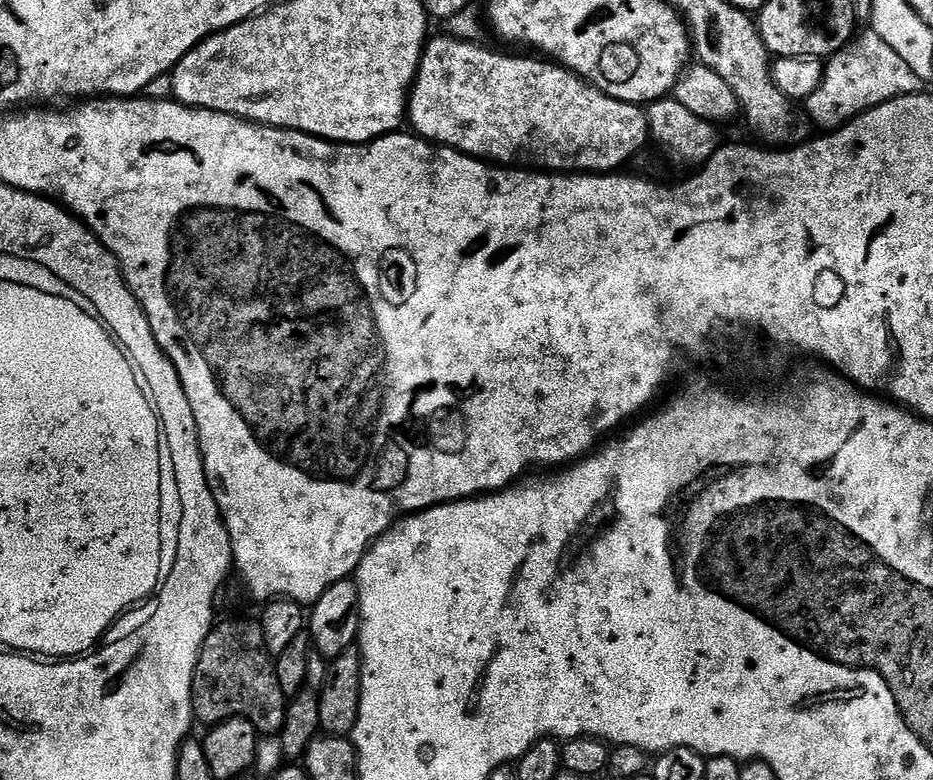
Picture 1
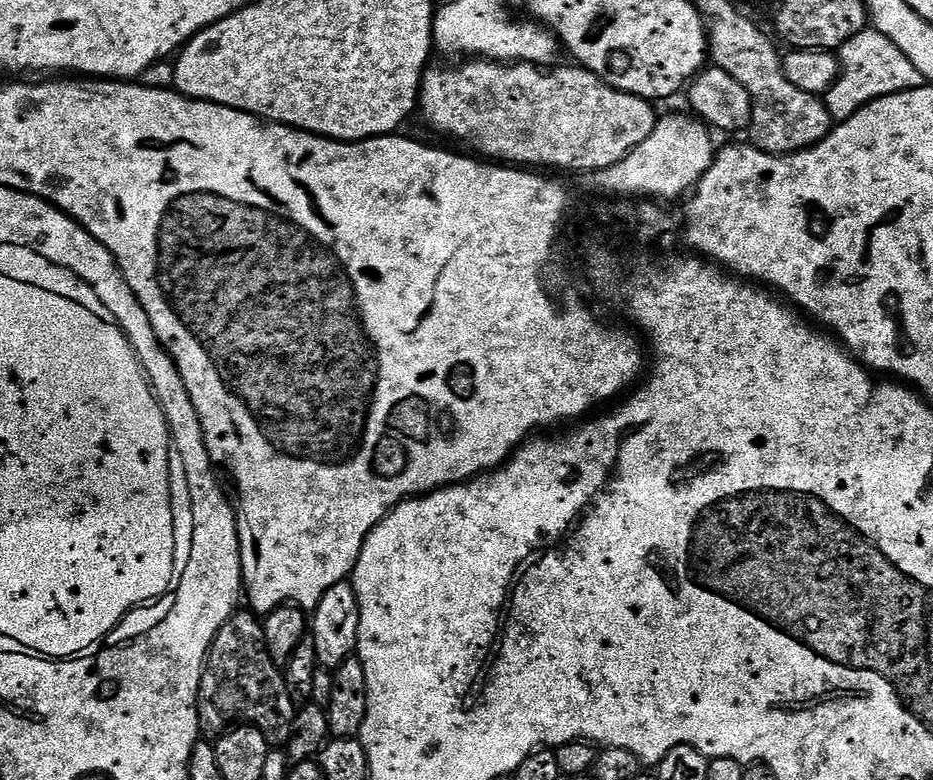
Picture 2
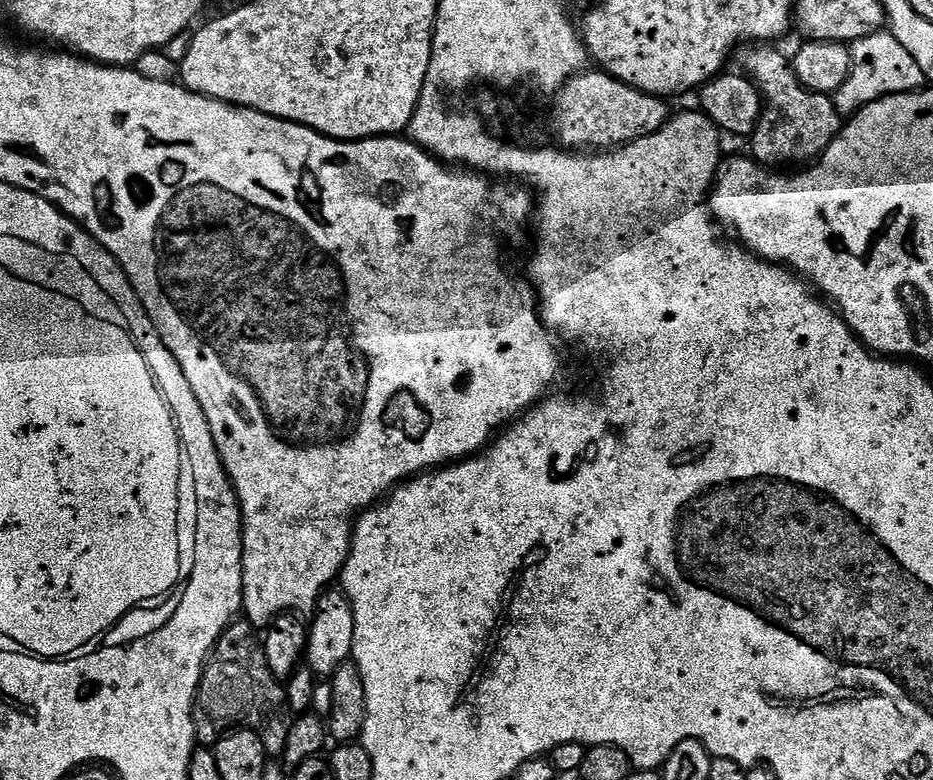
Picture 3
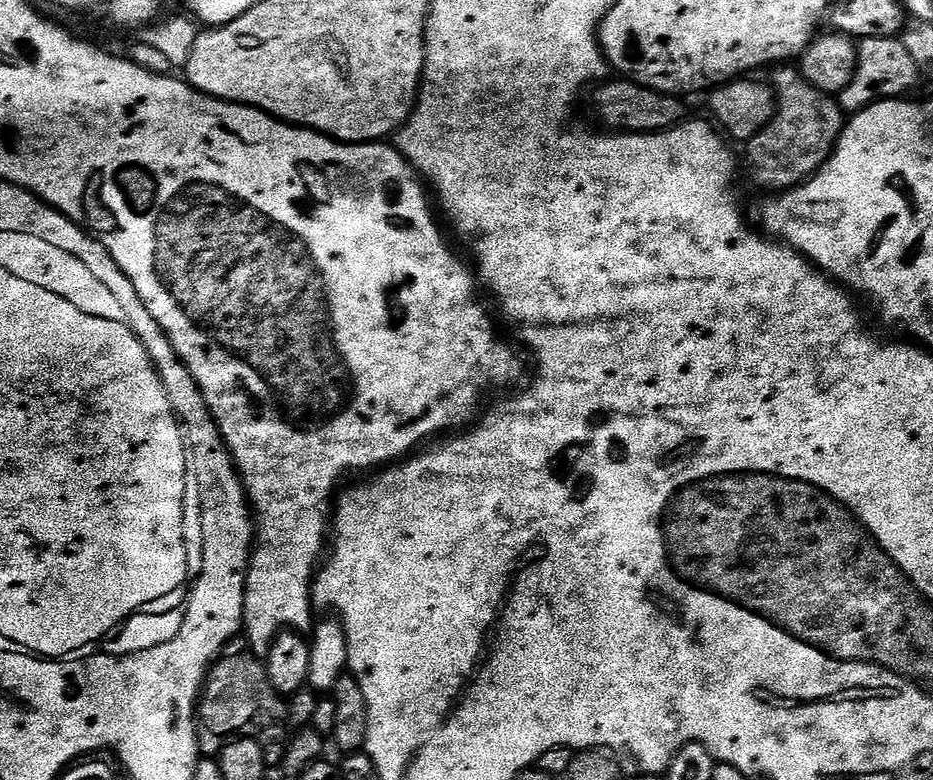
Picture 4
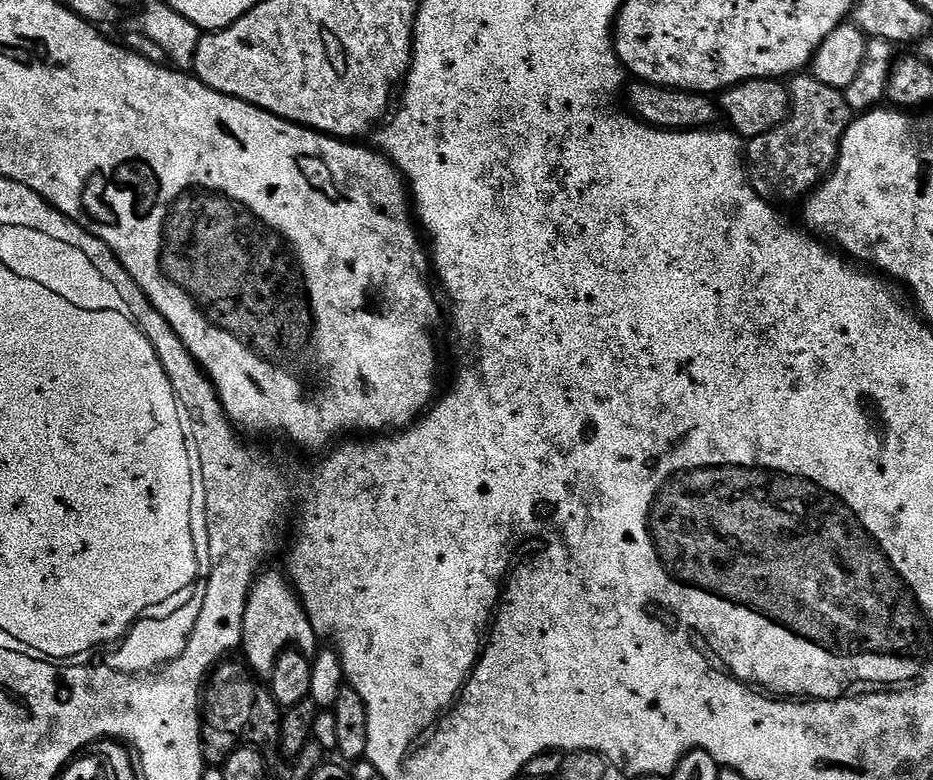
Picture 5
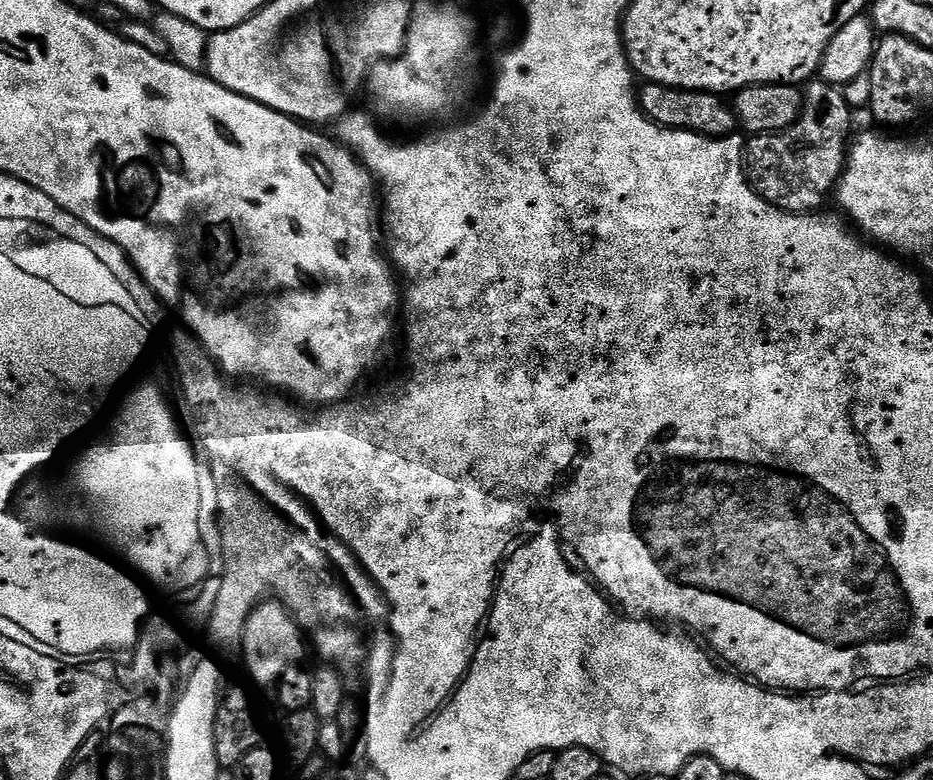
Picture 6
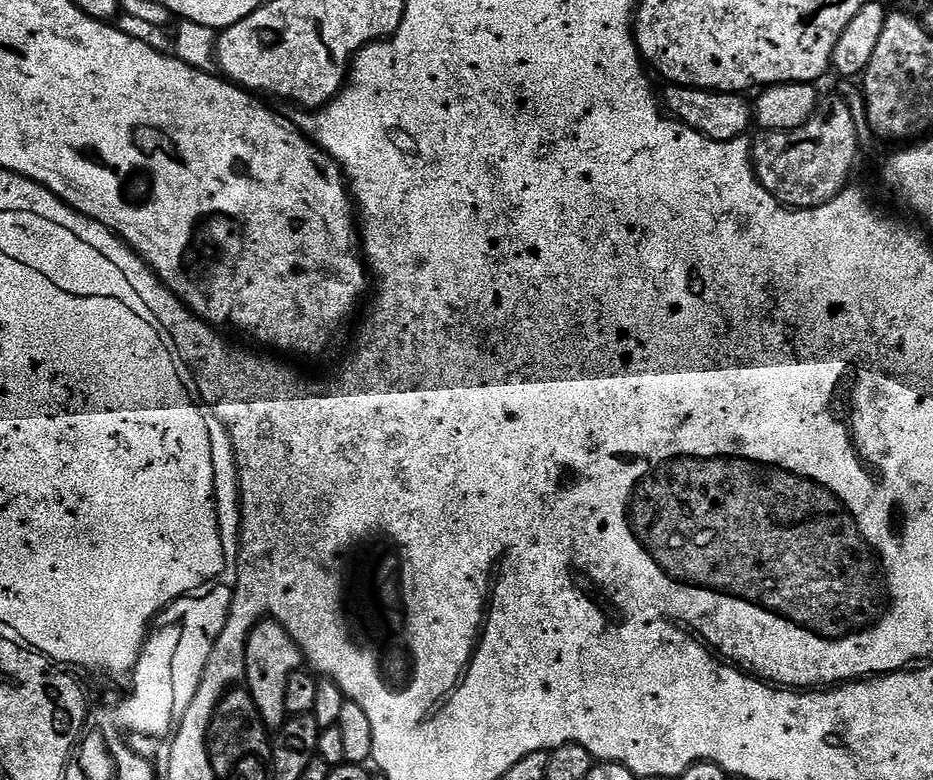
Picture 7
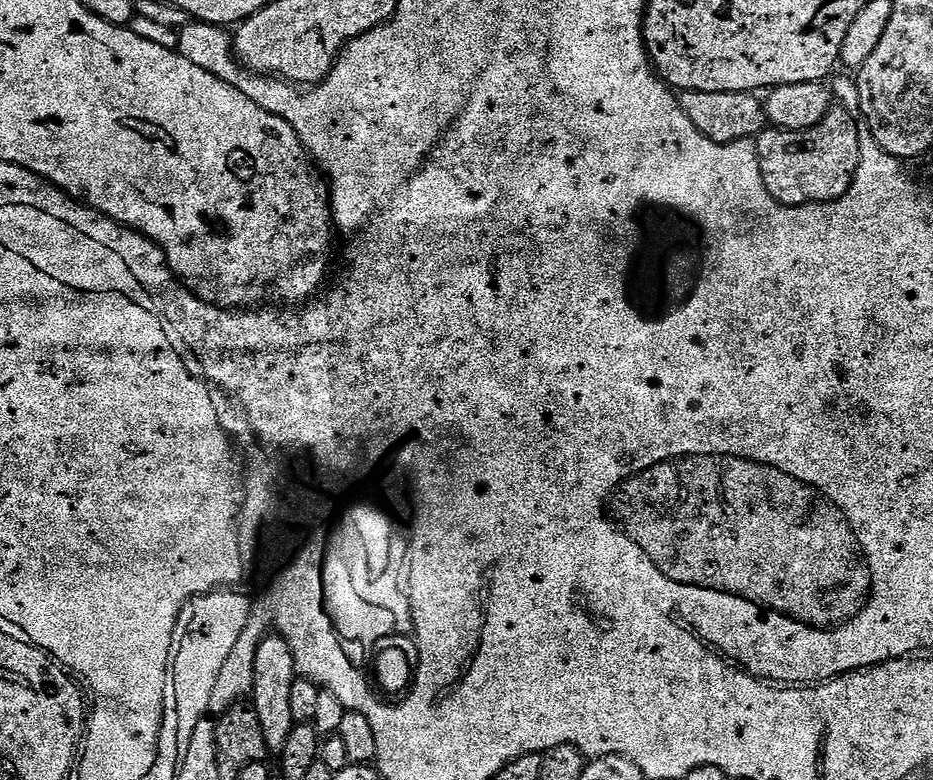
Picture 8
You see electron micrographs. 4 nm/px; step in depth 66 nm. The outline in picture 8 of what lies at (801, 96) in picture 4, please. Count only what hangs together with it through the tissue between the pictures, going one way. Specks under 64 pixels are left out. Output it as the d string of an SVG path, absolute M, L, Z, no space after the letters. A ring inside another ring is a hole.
M833 106L818 126L805 132L765 127L754 143L762 182L780 204L796 208L800 204L829 204L850 190L862 159L858 120L846 109Z

